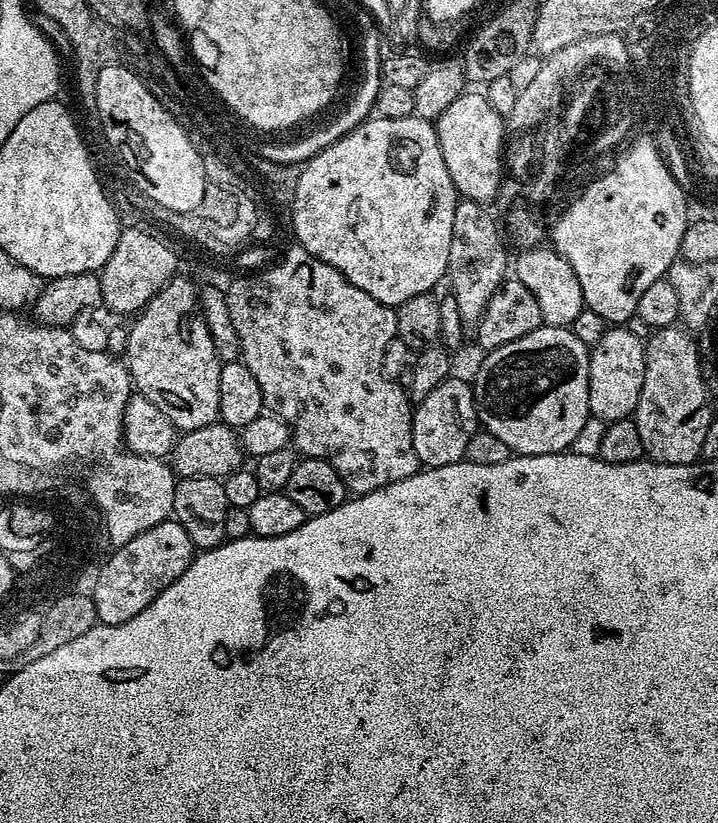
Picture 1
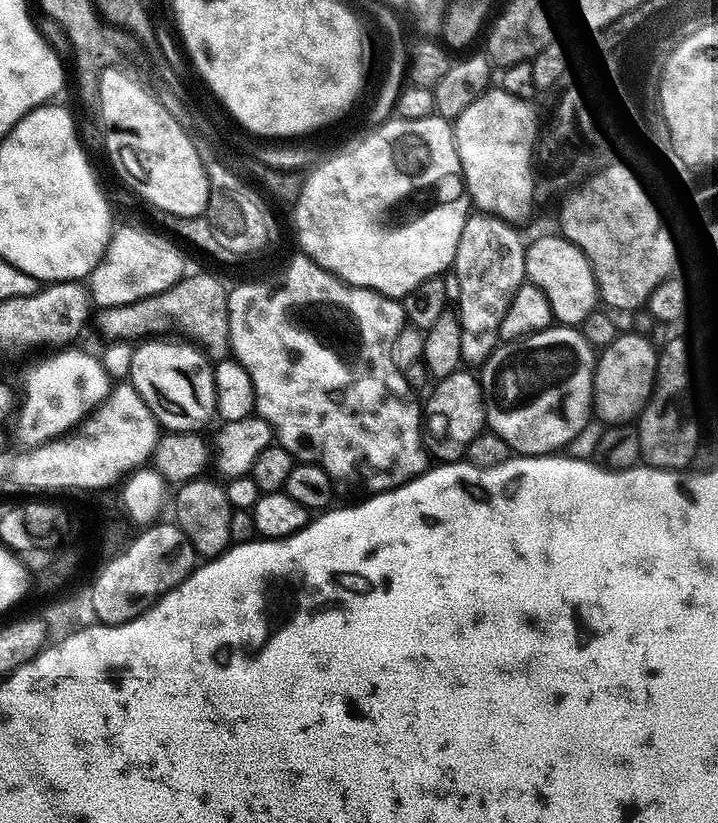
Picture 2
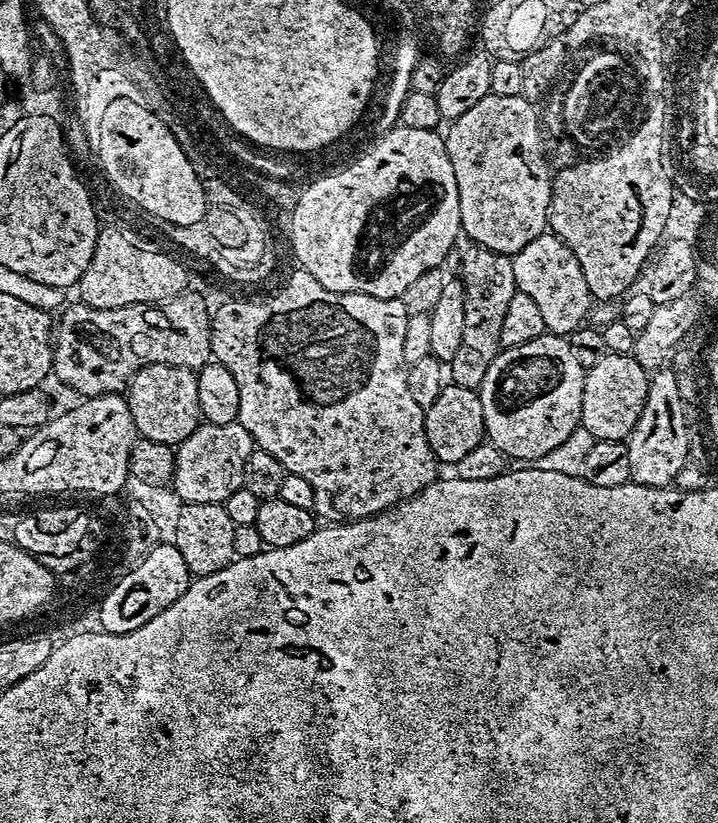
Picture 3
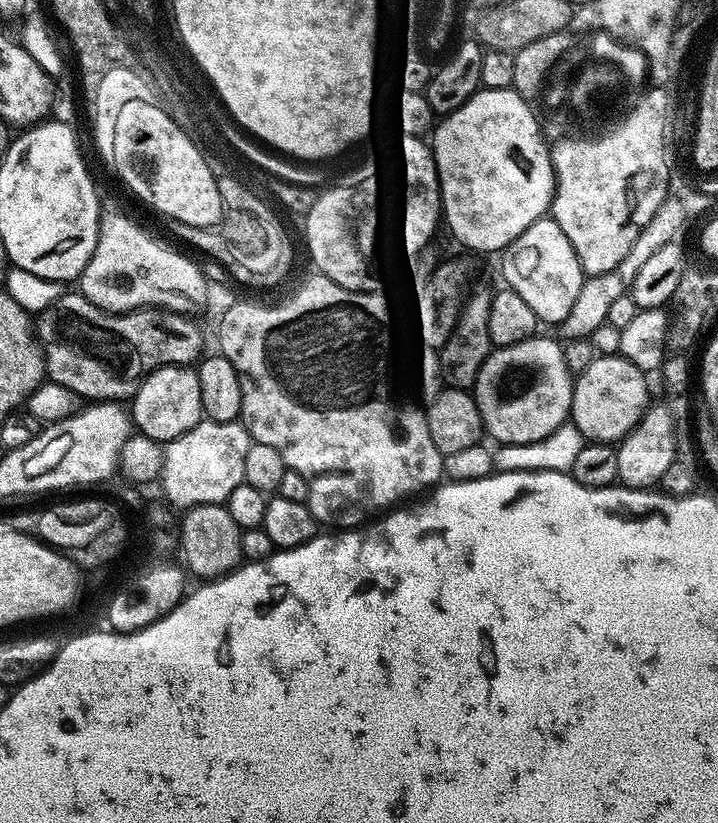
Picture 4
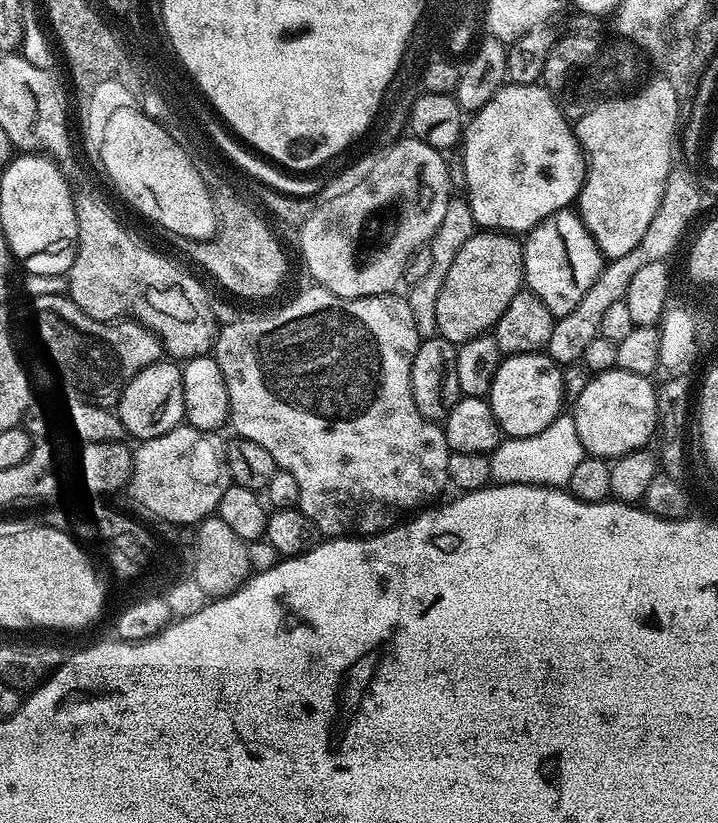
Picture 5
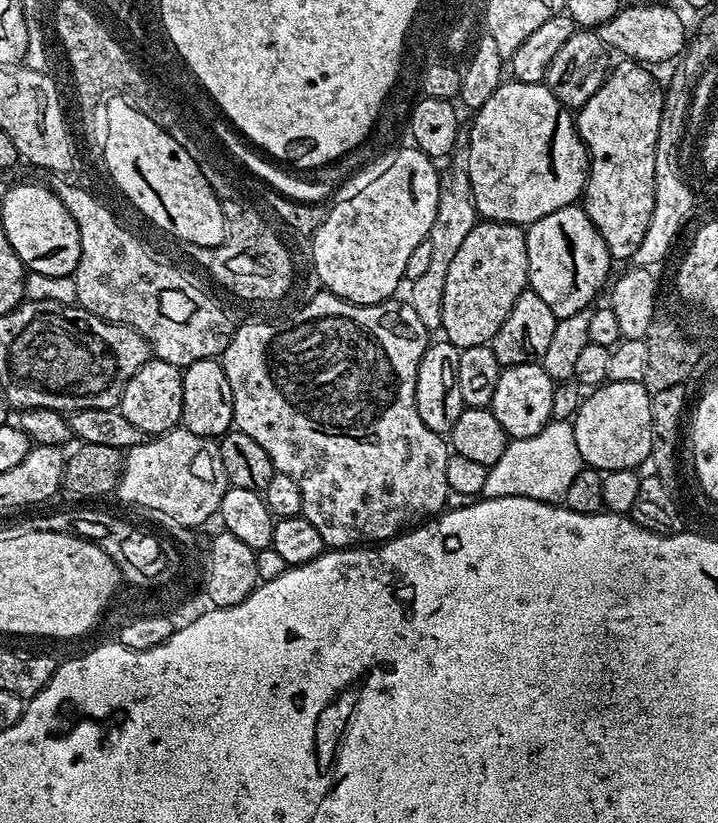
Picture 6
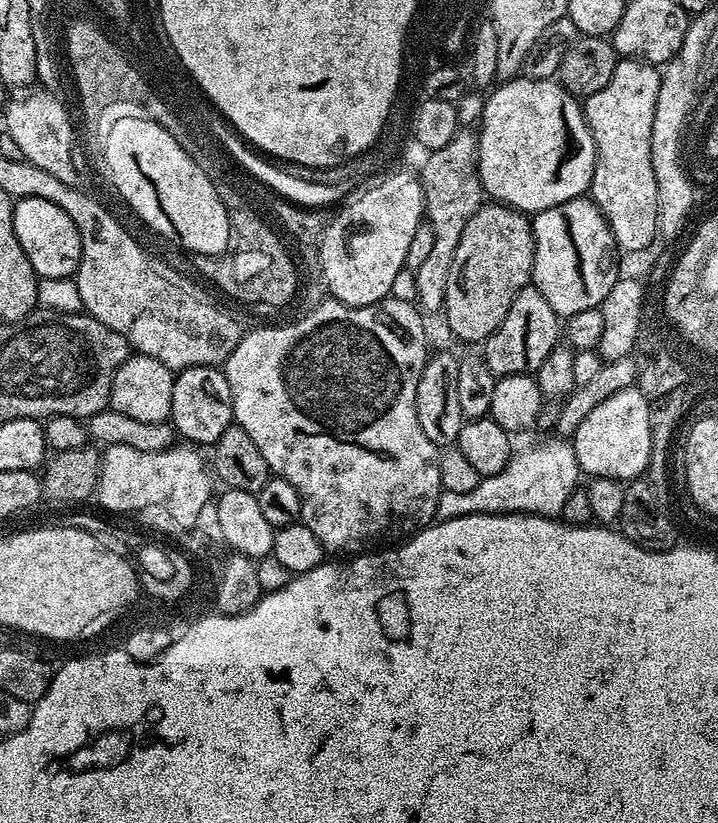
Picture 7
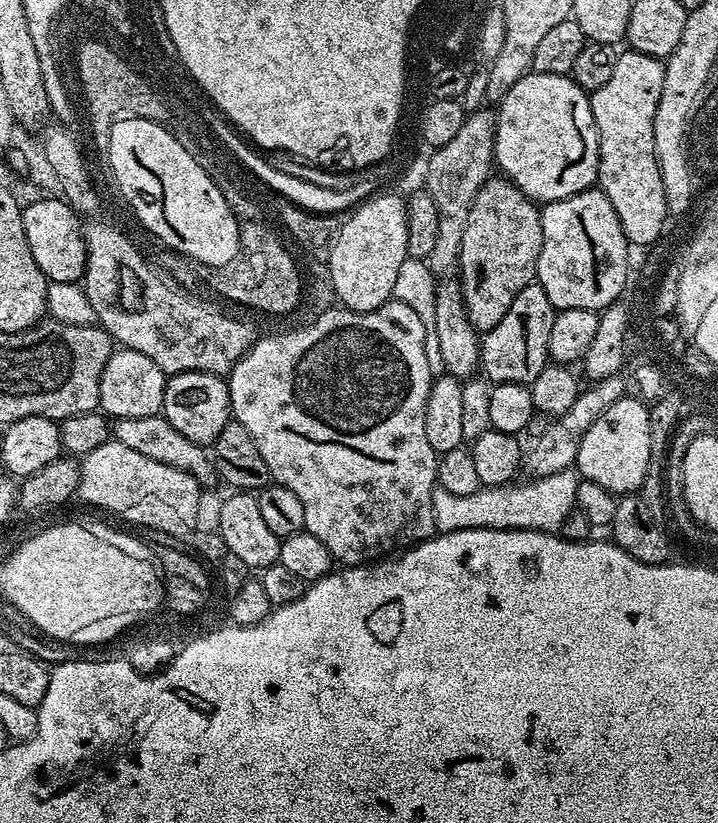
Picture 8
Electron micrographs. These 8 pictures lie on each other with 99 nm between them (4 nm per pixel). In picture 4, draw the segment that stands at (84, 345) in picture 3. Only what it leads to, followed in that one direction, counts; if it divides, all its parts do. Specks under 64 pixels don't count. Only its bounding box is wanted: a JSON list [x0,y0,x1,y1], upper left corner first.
[34,306,144,402]

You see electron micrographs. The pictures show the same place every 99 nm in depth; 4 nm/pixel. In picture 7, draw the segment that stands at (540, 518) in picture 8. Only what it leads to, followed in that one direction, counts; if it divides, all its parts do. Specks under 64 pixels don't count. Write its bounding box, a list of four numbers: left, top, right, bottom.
[436,439,582,520]

